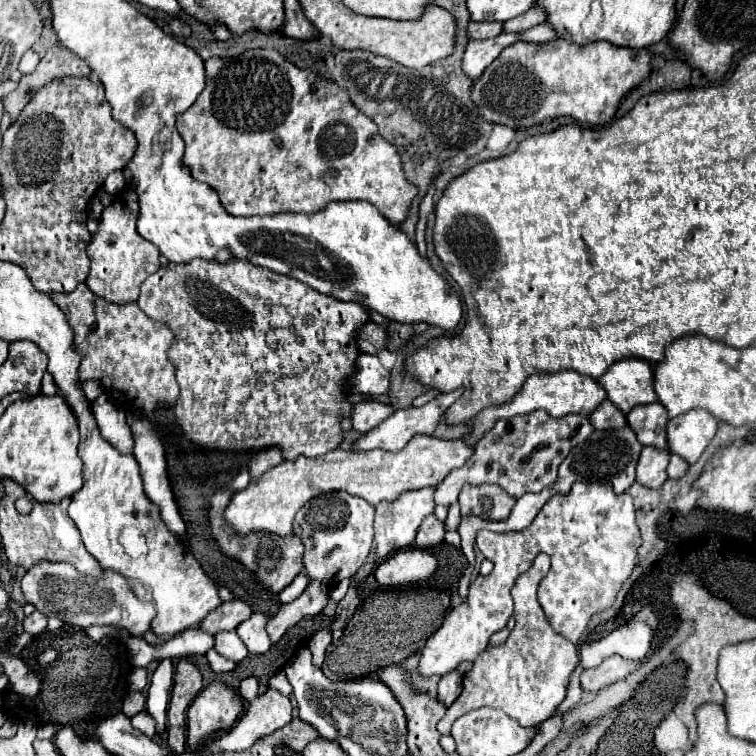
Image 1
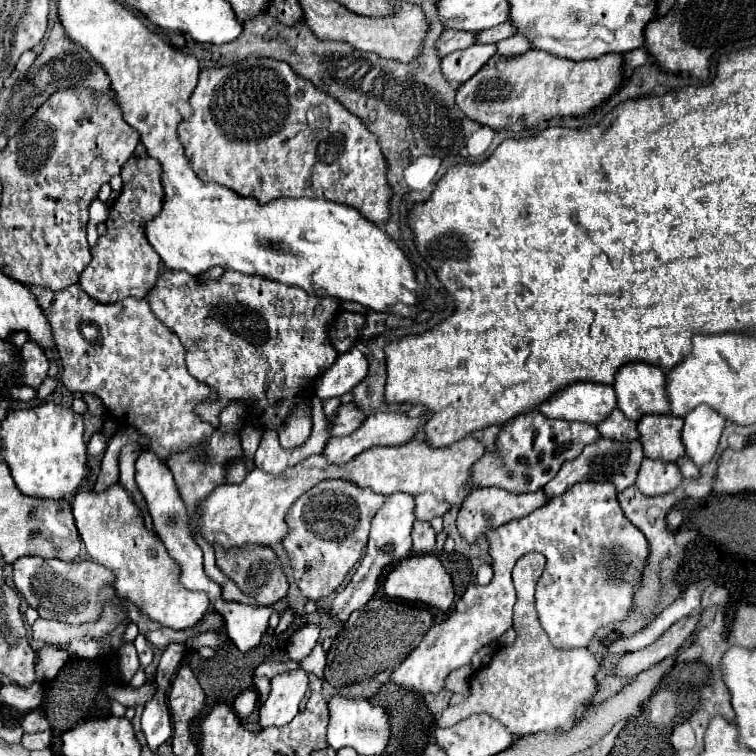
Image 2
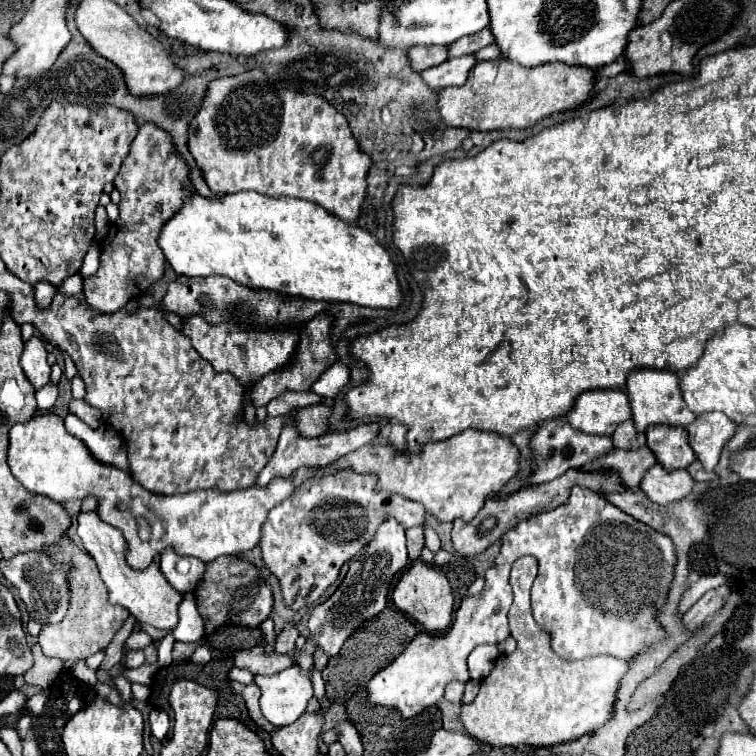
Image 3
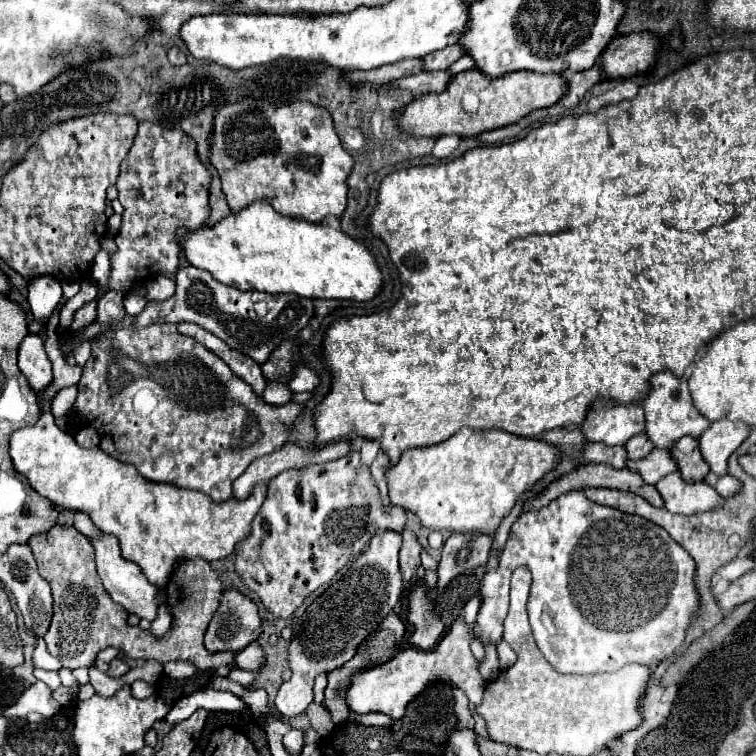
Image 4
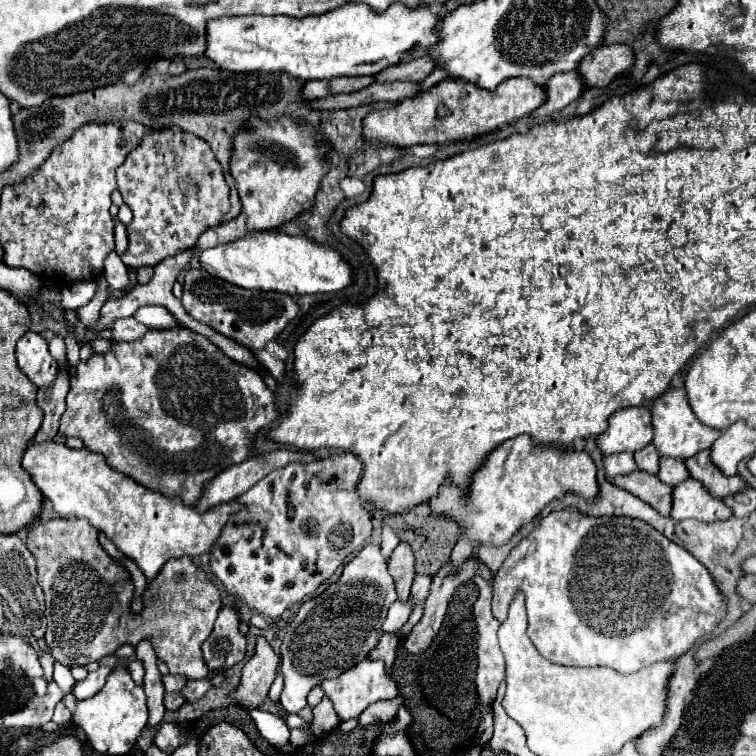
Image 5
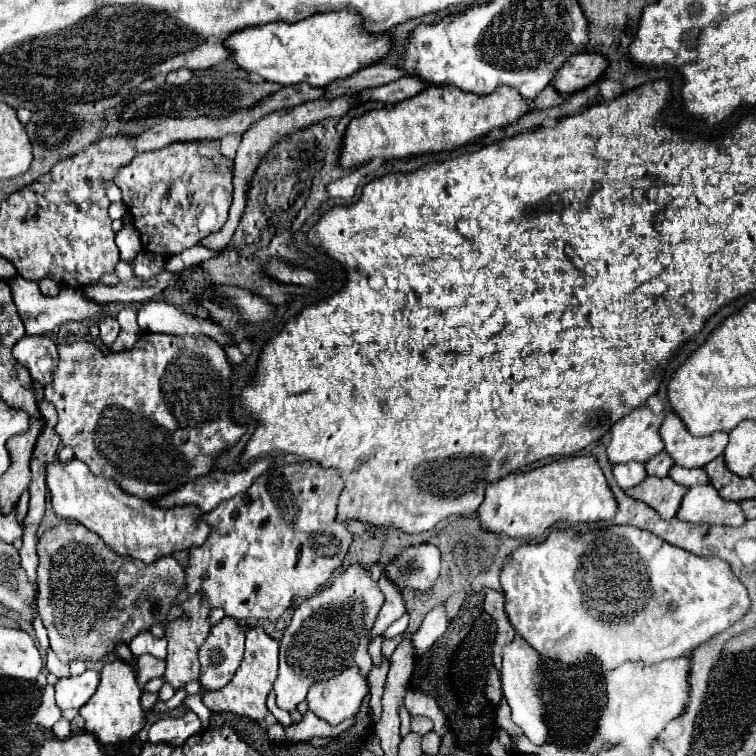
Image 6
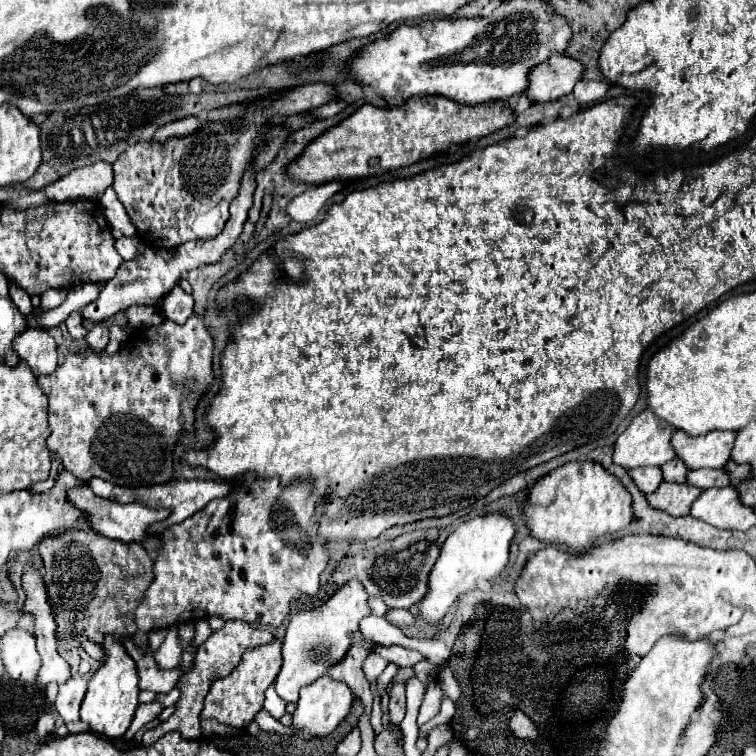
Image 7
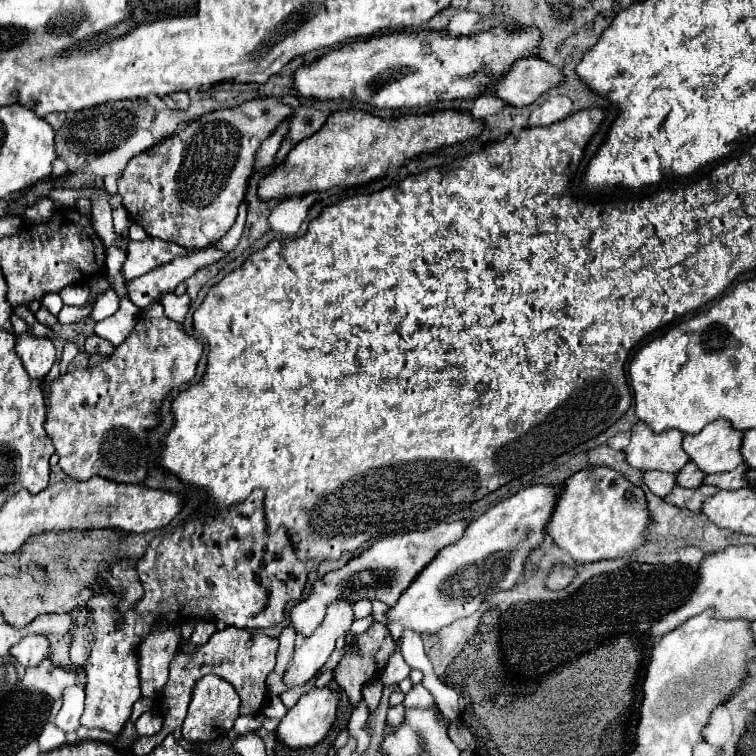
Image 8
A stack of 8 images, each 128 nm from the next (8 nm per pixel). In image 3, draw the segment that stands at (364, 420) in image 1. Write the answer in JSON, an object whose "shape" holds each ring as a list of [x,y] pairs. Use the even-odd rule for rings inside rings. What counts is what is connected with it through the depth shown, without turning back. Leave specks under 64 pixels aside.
{"shape":[[[312,404],[298,408],[294,414],[294,424],[302,436],[312,438],[312,436],[322,436],[326,432],[326,418],[330,416],[330,406],[326,404]]]}

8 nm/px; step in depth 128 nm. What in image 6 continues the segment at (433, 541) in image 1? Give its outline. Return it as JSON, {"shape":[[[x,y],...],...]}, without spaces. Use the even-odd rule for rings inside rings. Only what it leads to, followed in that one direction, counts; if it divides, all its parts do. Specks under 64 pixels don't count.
{"shape":[[[380,578],[378,586],[380,586],[386,600],[384,600],[384,606],[380,608],[380,614],[374,622],[374,628],[370,630],[368,642],[374,642],[376,636],[380,636],[394,620],[398,620],[404,614],[404,600],[402,600],[402,594],[396,590],[396,586],[386,578]]]}

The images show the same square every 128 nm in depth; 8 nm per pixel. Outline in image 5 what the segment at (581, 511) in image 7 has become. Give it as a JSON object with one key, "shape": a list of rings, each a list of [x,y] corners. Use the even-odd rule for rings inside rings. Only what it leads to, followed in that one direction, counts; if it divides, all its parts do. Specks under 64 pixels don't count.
{"shape":[[[518,436],[498,446],[474,474],[468,504],[462,504],[462,496],[456,488],[444,484],[442,492],[430,502],[430,510],[458,522],[462,536],[452,550],[452,562],[454,568],[462,568],[462,564],[466,564],[470,558],[474,542],[502,546],[522,526],[538,518],[550,502],[562,500],[570,494],[580,496],[586,502],[594,502],[598,500],[598,492],[596,466],[584,450],[560,450],[546,446],[536,448],[532,446],[530,436]]]}

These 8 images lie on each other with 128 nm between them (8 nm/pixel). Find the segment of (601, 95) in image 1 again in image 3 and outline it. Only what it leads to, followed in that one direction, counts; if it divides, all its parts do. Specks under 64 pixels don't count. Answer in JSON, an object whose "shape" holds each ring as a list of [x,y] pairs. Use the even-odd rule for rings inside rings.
{"shape":[[[508,60],[478,62],[462,86],[450,86],[438,92],[438,110],[442,122],[470,132],[502,130],[502,128],[532,128],[548,114],[582,104],[590,98],[594,86],[594,70],[584,66],[542,64],[524,68]]]}

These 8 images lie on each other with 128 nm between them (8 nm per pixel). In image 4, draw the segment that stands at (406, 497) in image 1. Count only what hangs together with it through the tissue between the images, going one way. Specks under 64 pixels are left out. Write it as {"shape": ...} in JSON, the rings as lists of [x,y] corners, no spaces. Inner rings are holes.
{"shape":[[[386,530],[380,536],[374,536],[368,548],[346,570],[346,574],[308,604],[288,646],[288,666],[292,670],[292,678],[282,682],[274,700],[276,708],[284,716],[302,714],[312,702],[314,678],[318,674],[328,674],[354,658],[358,644],[362,644],[362,640],[366,640],[366,636],[378,628],[384,616],[394,610],[404,586],[398,568],[400,544],[402,536],[398,532]],[[232,669],[226,677],[232,682],[240,683],[243,686],[249,685],[254,681],[254,672],[246,670]]]}

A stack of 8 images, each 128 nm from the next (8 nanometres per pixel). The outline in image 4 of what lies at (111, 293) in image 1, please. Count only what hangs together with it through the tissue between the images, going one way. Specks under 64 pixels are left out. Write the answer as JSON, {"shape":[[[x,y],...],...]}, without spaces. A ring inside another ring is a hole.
{"shape":[[[140,122],[138,136],[120,164],[116,182],[118,200],[124,206],[122,228],[114,238],[118,252],[112,254],[110,288],[142,284],[160,272],[176,272],[182,246],[178,244],[178,228],[196,232],[210,218],[210,184],[212,174],[196,152],[196,142],[186,138],[182,130],[160,128]],[[96,298],[96,300],[92,300],[92,302],[88,302],[86,306],[82,306],[80,310],[76,310],[76,312],[74,312],[72,324],[68,326],[68,330],[70,330],[70,332],[78,332],[80,328],[88,326],[88,324],[96,318],[96,302],[98,302],[98,298]]]}

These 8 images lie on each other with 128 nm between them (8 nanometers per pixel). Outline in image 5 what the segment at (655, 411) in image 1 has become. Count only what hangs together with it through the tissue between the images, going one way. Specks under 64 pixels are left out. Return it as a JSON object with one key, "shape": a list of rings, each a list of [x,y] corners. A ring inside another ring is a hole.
{"shape":[[[702,450],[696,456],[688,458],[686,466],[688,466],[692,478],[696,478],[698,482],[702,482],[712,496],[724,498],[728,494],[738,494],[738,492],[750,488],[742,476],[732,476],[732,478],[724,476],[714,466],[714,462],[710,460],[710,452],[708,450]]]}

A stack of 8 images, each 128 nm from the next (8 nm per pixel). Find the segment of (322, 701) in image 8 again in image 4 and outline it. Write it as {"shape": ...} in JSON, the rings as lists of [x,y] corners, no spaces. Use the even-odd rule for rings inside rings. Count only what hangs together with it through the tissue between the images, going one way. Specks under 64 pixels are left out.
{"shape":[[[456,620],[454,628],[444,636],[444,640],[440,640],[438,646],[428,650],[428,652],[426,650],[416,650],[416,648],[406,648],[406,650],[398,652],[386,664],[366,668],[364,672],[354,672],[354,676],[350,676],[350,684],[346,688],[346,704],[356,714],[384,712],[384,714],[392,716],[394,720],[398,720],[398,718],[404,716],[406,704],[412,698],[416,698],[430,682],[436,682],[436,680],[452,682],[466,692],[466,696],[470,700],[470,706],[472,706],[472,718],[476,722],[474,730],[484,740],[490,740],[486,736],[486,722],[482,720],[482,716],[478,716],[478,704],[482,704],[484,680],[480,678],[478,662],[476,662],[474,654],[470,652],[468,628],[466,628],[464,620]]]}

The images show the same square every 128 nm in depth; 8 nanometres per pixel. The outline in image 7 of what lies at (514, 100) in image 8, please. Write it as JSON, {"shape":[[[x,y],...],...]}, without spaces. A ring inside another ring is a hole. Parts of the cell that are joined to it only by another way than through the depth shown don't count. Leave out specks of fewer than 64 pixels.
{"shape":[[[556,54],[548,62],[530,70],[530,84],[524,92],[532,102],[550,102],[572,92],[574,84],[582,78],[582,64]]]}

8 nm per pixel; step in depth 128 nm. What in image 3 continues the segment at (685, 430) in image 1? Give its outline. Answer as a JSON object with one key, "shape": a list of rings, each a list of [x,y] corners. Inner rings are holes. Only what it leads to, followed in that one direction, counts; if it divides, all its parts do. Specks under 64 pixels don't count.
{"shape":[[[722,412],[700,414],[698,420],[688,426],[690,446],[706,472],[714,472],[720,460],[720,452],[726,446],[726,442],[734,436],[734,432],[736,424]]]}

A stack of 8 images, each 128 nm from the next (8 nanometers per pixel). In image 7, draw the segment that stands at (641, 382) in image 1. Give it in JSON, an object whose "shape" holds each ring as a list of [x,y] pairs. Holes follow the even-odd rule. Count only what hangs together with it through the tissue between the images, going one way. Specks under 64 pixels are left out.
{"shape":[[[674,430],[672,446],[678,458],[682,458],[690,470],[700,470],[700,468],[720,470],[732,458],[730,452],[734,440],[736,440],[736,432],[714,430],[702,436],[690,436],[682,430]]]}

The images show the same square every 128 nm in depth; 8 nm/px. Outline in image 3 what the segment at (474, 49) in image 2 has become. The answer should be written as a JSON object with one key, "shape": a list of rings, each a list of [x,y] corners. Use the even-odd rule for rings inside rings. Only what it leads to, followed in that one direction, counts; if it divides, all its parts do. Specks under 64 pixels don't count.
{"shape":[[[460,56],[460,58],[450,58],[434,68],[424,70],[420,76],[426,82],[428,88],[442,90],[448,86],[460,86],[466,82],[470,68],[476,64],[474,56]]]}

